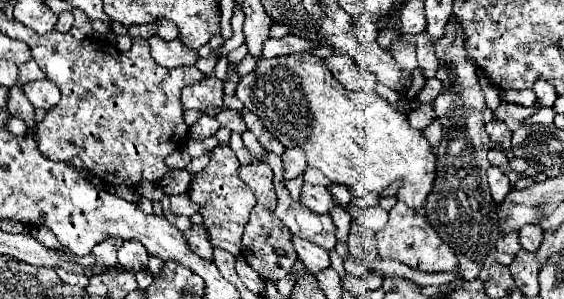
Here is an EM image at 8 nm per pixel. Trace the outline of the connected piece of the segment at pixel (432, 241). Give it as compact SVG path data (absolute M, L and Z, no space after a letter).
M396 203L388 213L388 223L376 235L376 249L382 259L396 259L400 263L410 265L418 271L454 271L458 267L458 259L452 249L440 239L440 235L432 229L432 225L418 211L406 207L404 203Z

